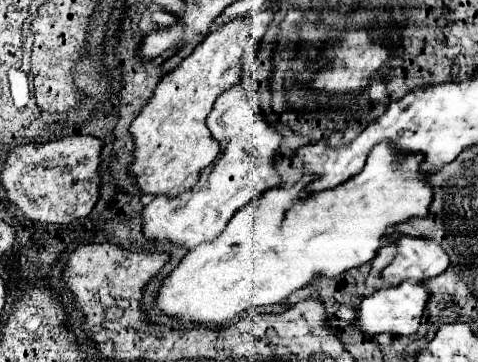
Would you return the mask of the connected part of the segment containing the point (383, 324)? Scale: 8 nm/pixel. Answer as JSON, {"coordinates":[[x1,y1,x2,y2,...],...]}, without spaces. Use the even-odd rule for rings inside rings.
{"coordinates":[[405,281,399,287,379,289,363,299,363,303,359,307,359,319,355,321,355,325,363,331,369,331,371,335,385,333,385,331,395,331,397,335,413,335,413,333,417,333,417,329,421,325,421,317,423,317,427,301,429,301,429,291,421,283]]}

